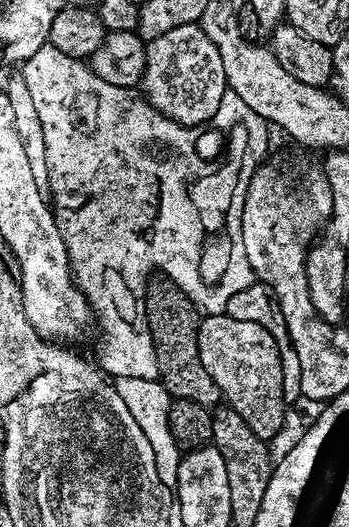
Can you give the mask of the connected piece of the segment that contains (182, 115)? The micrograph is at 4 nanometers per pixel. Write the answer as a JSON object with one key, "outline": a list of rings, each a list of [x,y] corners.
{"outline":[[[201,25],[172,28],[170,32],[146,42],[146,67],[140,83],[141,93],[147,102],[173,122],[181,126],[205,126],[220,106],[226,89],[224,62]]]}

